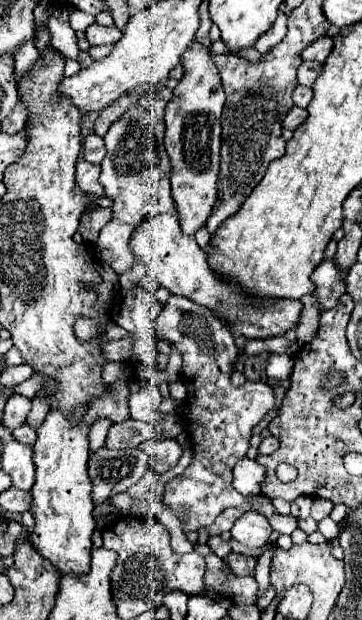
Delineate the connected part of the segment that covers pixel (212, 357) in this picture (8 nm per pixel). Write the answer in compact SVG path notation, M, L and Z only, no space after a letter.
M178 295L168 297L168 301L166 301L166 305L164 305L164 309L158 317L158 333L162 333L162 337L182 353L182 381L186 383L186 391L188 391L186 403L188 405L184 405L186 413L180 415L180 423L182 423L182 427L188 433L190 443L192 443L192 461L180 475L176 475L170 483L164 485L162 503L166 507L170 507L176 513L176 517L182 521L184 533L198 531L202 527L212 525L214 519L224 509L242 507L244 503L250 503L254 511L258 511L260 515L264 515L270 521L274 531L290 535L298 525L298 521L292 515L280 515L274 509L274 505L270 503L268 497L254 497L254 501L252 501L252 497L244 497L232 487L232 469L246 455L246 451L250 447L252 429L274 407L272 387L268 383L246 383L244 385L246 389L232 385L230 375L232 375L232 369L234 369L234 361L238 357L238 349L234 345L232 331L224 329L224 323L218 317L214 317L206 307L196 305L194 301L190 301L186 297L178 297Z

